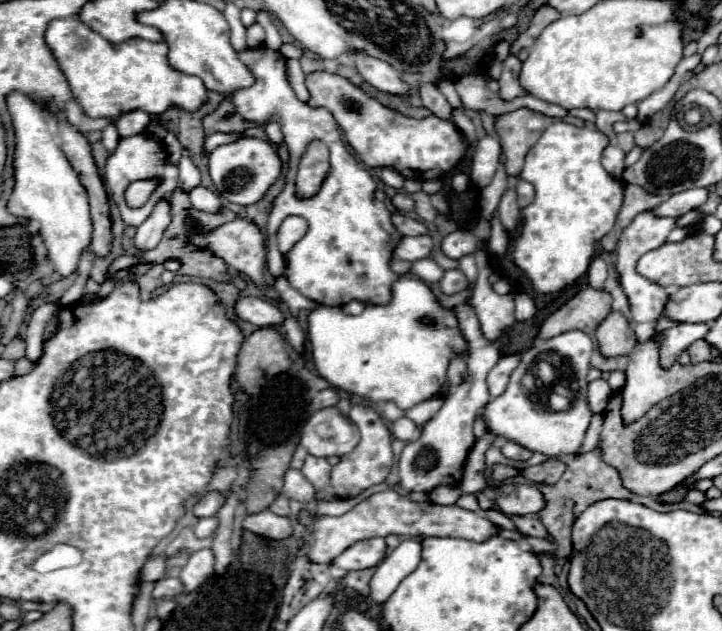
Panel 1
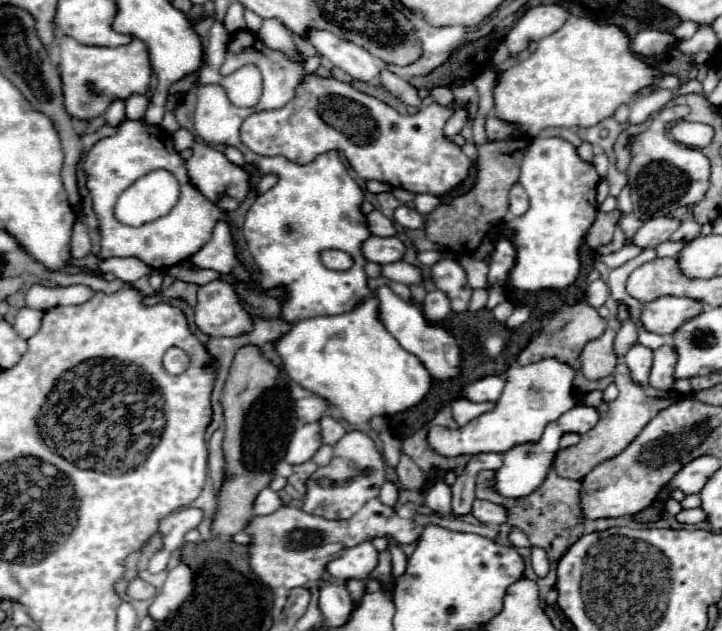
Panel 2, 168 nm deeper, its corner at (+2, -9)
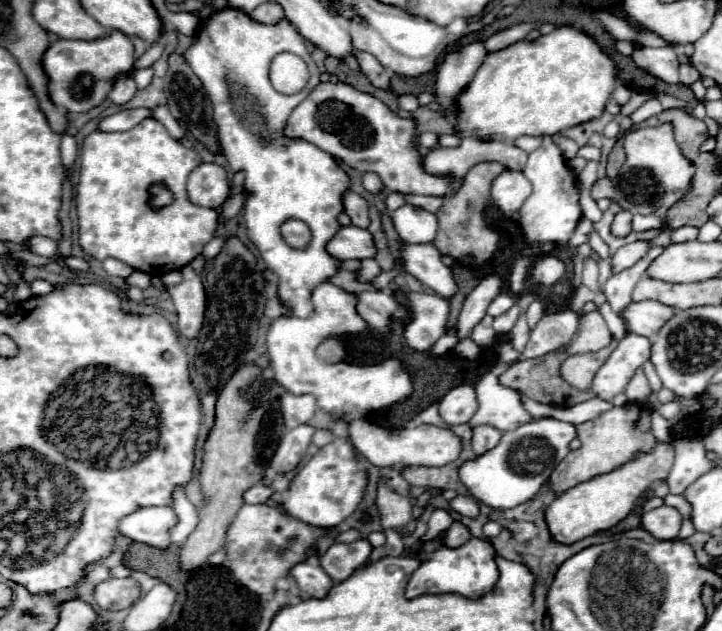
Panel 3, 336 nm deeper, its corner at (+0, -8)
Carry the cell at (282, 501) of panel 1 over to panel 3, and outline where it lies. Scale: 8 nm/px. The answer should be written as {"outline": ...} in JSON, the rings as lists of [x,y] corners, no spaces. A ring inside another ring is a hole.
{"outline":[[[254,485],[244,493],[246,503],[268,503],[272,497],[272,489],[268,485]]]}

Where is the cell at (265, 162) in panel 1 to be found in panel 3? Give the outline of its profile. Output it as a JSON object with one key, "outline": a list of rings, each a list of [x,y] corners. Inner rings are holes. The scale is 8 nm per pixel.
{"outline":[[[200,163],[188,177],[188,197],[200,207],[220,209],[230,197],[230,185],[224,167],[218,163]]]}

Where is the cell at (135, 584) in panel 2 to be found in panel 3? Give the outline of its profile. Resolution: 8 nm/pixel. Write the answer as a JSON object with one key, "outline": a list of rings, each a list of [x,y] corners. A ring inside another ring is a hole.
{"outline":[[[132,577],[110,579],[96,587],[96,603],[98,607],[108,609],[108,611],[130,607],[134,601],[138,601],[140,595],[142,595],[140,583],[134,581]]]}

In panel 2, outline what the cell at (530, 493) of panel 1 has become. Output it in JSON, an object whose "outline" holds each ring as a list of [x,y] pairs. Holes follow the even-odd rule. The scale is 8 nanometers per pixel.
{"outline":[[[474,500],[474,504],[472,504],[472,516],[480,524],[486,524],[486,526],[498,526],[506,518],[502,506],[486,502],[486,500]]]}

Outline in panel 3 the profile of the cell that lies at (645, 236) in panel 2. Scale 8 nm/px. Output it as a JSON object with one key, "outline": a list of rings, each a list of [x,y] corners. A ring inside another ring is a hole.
{"outline":[[[638,239],[634,243],[628,243],[628,245],[620,247],[614,253],[614,257],[612,257],[612,269],[614,269],[614,273],[624,271],[630,265],[634,265],[636,261],[640,261],[650,251],[650,247],[652,247],[650,241],[644,241],[644,239]]]}

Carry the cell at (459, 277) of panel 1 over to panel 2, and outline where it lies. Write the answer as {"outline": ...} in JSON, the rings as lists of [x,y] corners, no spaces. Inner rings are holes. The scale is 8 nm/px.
{"outline":[[[432,290],[432,292],[426,294],[424,304],[422,304],[422,310],[424,310],[426,320],[432,322],[432,324],[438,324],[438,322],[446,320],[446,316],[452,312],[450,306],[448,306],[446,294],[440,292],[440,290]]]}

